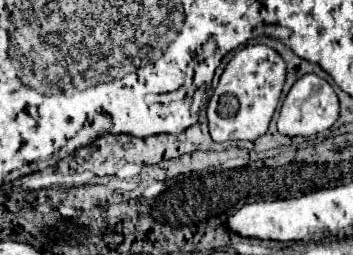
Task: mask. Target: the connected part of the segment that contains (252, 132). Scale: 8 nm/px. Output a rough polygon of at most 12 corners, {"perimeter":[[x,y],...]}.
{"perimeter":[[248,44],[208,102],[212,140],[256,140],[278,108],[286,64]]}

